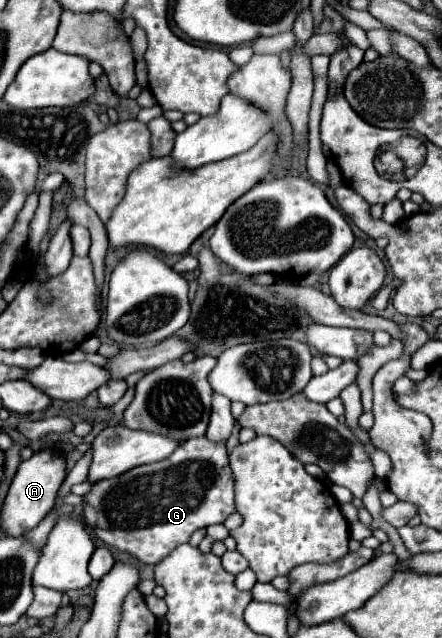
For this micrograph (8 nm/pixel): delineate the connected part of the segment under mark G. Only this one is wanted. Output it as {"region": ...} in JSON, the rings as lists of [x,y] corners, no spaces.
{"region":[[[207,437],[187,439],[169,459],[139,465],[117,477],[95,481],[83,501],[83,521],[99,541],[111,549],[123,551],[141,563],[157,563],[175,547],[189,541],[191,533],[215,523],[223,523],[235,511],[233,475],[227,461],[225,441],[207,441]]]}

